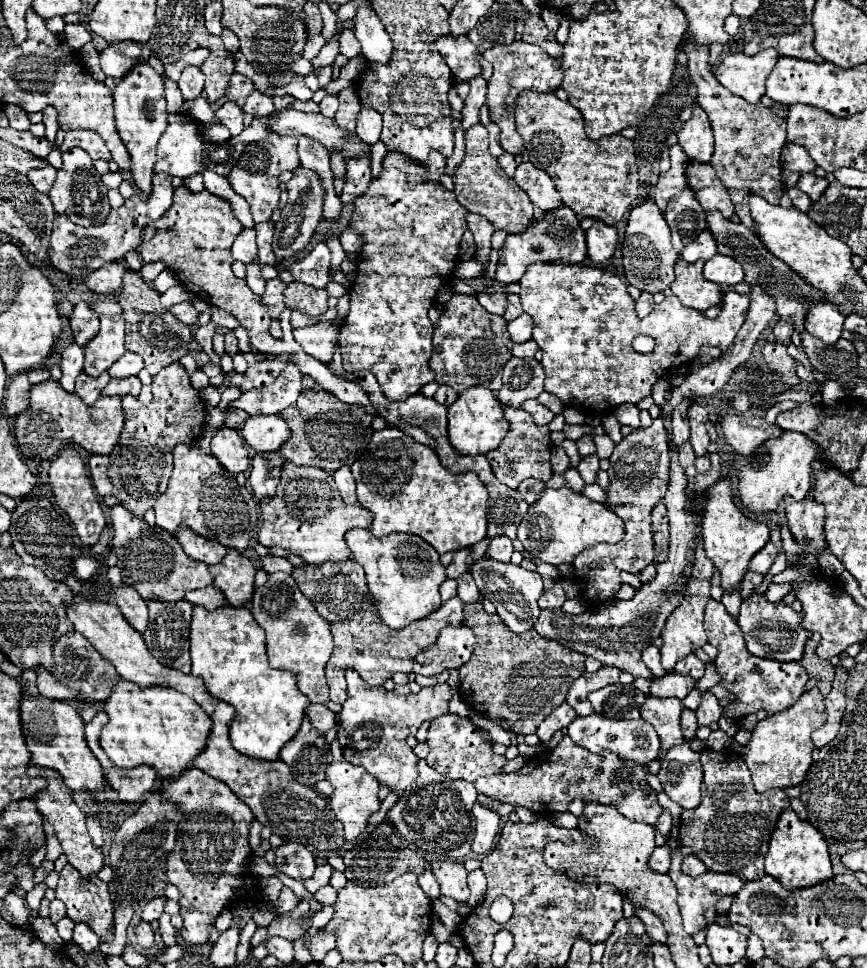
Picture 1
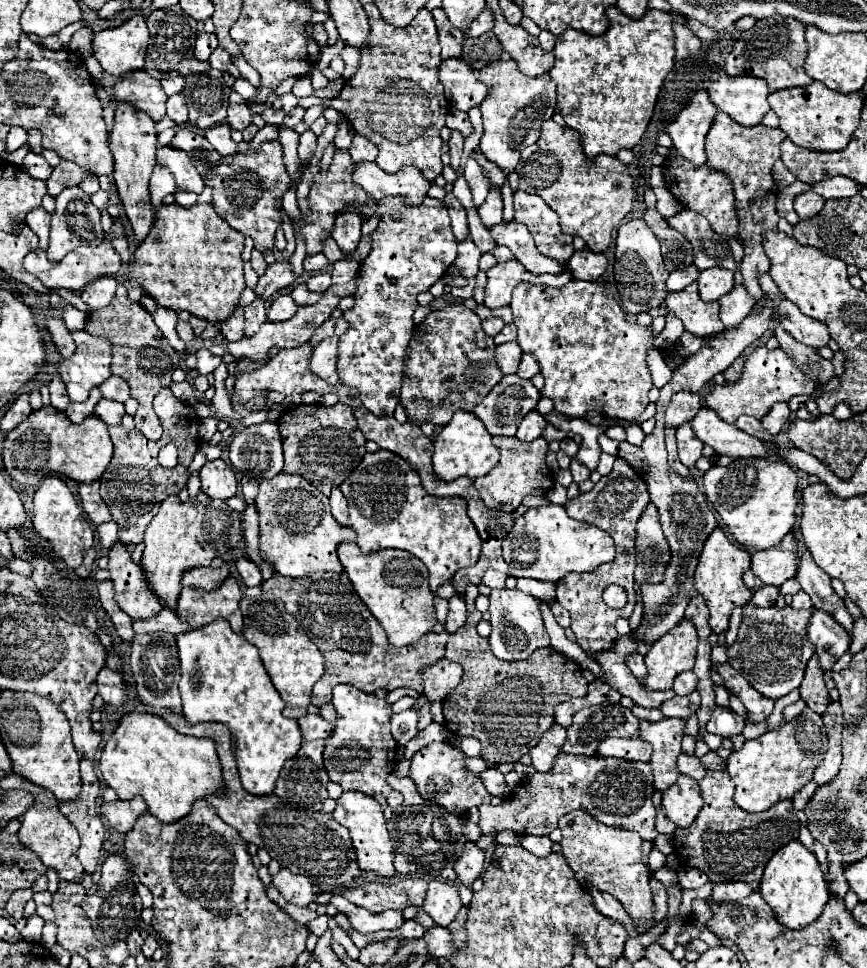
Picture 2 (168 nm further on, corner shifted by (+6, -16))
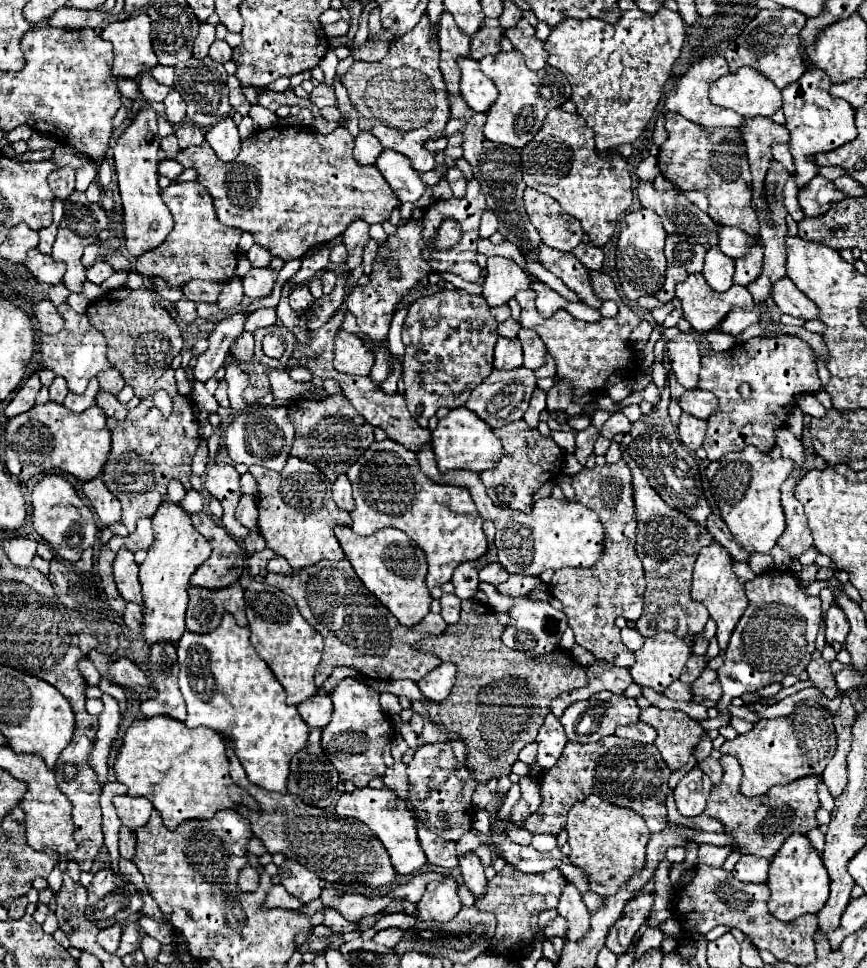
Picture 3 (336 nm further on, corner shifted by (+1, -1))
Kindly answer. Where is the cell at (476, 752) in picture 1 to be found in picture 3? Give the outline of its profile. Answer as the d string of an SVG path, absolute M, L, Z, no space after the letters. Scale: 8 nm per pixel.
M445 741L419 747L411 763L407 765L407 775L411 785L407 801L419 813L419 819L427 827L437 829L439 837L449 841L459 841L461 835L471 829L475 815L471 797L479 787L479 781L475 781L475 777L471 777L471 771L455 759L451 743Z

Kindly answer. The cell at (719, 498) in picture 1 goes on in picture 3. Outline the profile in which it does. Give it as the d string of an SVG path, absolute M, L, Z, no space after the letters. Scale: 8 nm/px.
M713 541L711 545L707 545L705 549L699 551L695 567L693 567L691 597L695 601L701 601L709 609L709 615L715 619L715 623L717 623L717 641L719 641L721 649L727 647L729 637L731 637L739 617L743 615L743 609L747 609L747 597L743 593L743 583L739 581L737 573L733 571L733 565L735 565L735 561L729 555L729 551L721 543Z

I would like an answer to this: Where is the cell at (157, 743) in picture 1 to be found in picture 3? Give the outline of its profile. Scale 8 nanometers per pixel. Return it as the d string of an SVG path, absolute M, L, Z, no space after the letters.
M137 717L125 729L113 769L117 781L127 785L129 795L147 797L153 803L153 807L161 813L167 829L175 829L187 819L209 819L217 809L233 809L237 803L243 803L251 809L259 807L257 801L247 793L247 789L237 787L229 777L229 759L225 755L221 733L207 727L189 729L183 721L175 721L173 717Z

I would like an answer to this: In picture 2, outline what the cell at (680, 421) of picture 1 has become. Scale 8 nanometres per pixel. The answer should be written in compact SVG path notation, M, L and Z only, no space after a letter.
M682 390L682 392L672 396L672 400L670 400L668 408L666 408L666 424L678 428L678 424L690 422L700 408L702 408L700 396L694 394L694 392Z

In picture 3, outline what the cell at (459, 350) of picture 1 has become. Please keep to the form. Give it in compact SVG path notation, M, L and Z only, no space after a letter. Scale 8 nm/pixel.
M443 289L409 307L403 325L403 383L409 413L421 427L427 427L437 409L461 407L471 389L491 375L497 337L497 321L491 317L487 301L463 289Z

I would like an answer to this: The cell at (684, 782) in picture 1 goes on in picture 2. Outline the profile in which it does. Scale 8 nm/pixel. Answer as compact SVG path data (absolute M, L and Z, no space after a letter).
M680 776L674 788L668 788L664 792L662 806L664 806L666 816L678 828L688 828L704 806L698 782L690 780L688 776Z

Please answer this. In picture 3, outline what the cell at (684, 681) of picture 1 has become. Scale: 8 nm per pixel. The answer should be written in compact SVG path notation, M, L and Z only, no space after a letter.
M703 669L699 679L691 685L691 695L701 697L703 701L719 701L721 685L717 681L717 673L713 669Z

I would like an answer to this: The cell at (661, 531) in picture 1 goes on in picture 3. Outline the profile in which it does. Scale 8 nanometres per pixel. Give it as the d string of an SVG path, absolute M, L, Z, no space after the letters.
M621 445L623 459L633 471L633 497L635 497L635 513L637 513L637 555L643 561L647 589L645 589L645 609L637 621L637 631L643 637L651 637L661 629L675 631L677 635L697 635L703 631L709 613L705 605L691 599L691 571L699 549L713 541L713 535L695 525L683 513L671 509L657 491L649 485L647 477L635 465L635 461L627 453L627 445Z

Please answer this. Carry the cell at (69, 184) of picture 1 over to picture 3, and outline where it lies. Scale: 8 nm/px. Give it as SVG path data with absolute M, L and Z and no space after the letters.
M73 191L71 197L63 201L63 205L65 205L65 215L63 215L63 221L59 223L59 233L57 233L57 239L53 243L51 257L55 261L67 263L67 271L65 271L65 277L63 277L65 287L69 291L73 291L73 293L81 293L81 285L87 279L85 277L85 267L81 265L83 249L87 245L95 243L97 237L99 237L99 233L109 227L109 217L107 217L105 209L99 203L89 203L87 197L85 197L85 193L81 193L81 191Z

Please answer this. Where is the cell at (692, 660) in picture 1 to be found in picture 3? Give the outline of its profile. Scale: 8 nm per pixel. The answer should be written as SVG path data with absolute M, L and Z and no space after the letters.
M691 655L679 679L681 679L683 683L691 685L691 683L701 675L701 671L703 671L705 667L707 667L707 661L705 661L705 657L703 657L703 655Z

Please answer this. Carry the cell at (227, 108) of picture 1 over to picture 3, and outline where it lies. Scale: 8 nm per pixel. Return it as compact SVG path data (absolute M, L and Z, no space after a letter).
M223 117L223 121L213 125L205 133L205 137L207 137L207 143L213 147L213 151L217 153L217 157L223 161L233 161L241 149L237 125L233 123L231 117Z

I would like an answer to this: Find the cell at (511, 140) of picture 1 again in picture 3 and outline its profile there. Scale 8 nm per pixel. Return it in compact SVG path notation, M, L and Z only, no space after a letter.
M501 51L497 55L487 55L479 61L479 65L483 73L499 89L499 97L487 111L487 123L483 127L485 137L493 143L503 143L509 147L519 147L519 149L525 147L541 129L545 115L551 109L561 107L571 97L571 85L567 91L567 79L559 69L547 65L541 71L531 71L525 65L523 55L519 51L509 51L509 53Z

